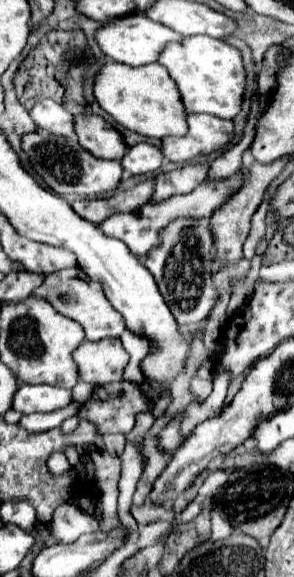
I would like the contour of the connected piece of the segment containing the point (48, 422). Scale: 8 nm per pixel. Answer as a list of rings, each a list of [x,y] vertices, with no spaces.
[[[70,404],[66,408],[60,408],[60,410],[54,410],[54,412],[46,412],[46,414],[28,414],[28,416],[20,418],[18,426],[28,430],[28,434],[48,432],[52,428],[58,428],[66,418],[74,416],[78,410],[80,410],[80,404]]]

